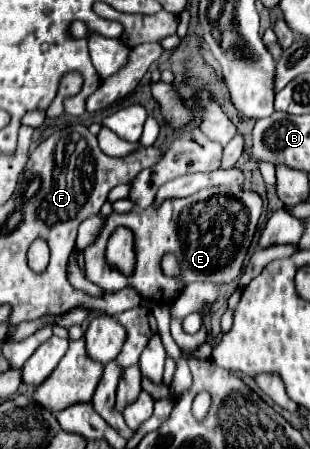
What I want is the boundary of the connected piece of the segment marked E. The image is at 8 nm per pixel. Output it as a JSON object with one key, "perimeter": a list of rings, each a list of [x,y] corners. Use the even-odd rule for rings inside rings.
{"perimeter":[[[230,186],[206,188],[188,198],[166,200],[160,208],[150,206],[148,210],[130,210],[126,214],[112,212],[104,220],[98,236],[82,252],[86,278],[108,292],[121,289],[121,273],[104,262],[104,246],[116,226],[128,226],[136,238],[136,270],[132,278],[124,278],[124,286],[134,286],[144,300],[156,306],[172,306],[180,296],[180,290],[192,282],[230,284],[236,280],[242,270],[248,244],[254,238],[260,212],[262,198],[258,192]],[[164,254],[176,254],[176,258],[180,258],[178,278],[168,278],[162,272],[160,262]]]}

